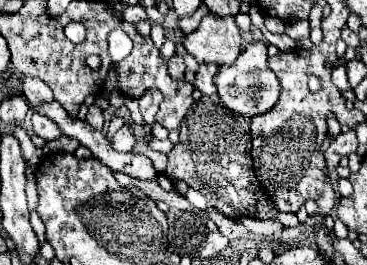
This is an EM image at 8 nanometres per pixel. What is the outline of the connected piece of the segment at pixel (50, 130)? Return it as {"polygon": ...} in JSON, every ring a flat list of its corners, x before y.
{"polygon":[[34,112,32,114,32,124,34,124,34,134,36,136,40,136,40,138,44,138,48,142,60,138,60,130,58,130,58,126,50,118,44,118,42,114]]}

